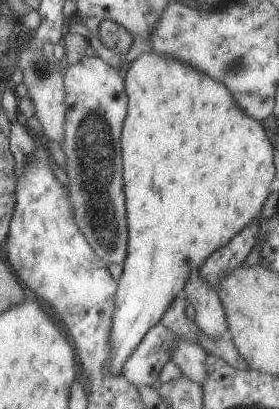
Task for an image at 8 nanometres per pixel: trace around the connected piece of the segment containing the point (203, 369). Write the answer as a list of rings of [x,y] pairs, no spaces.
[[[178,337],[172,361],[182,370],[185,377],[202,386],[208,377],[207,355],[201,344],[190,343]]]

